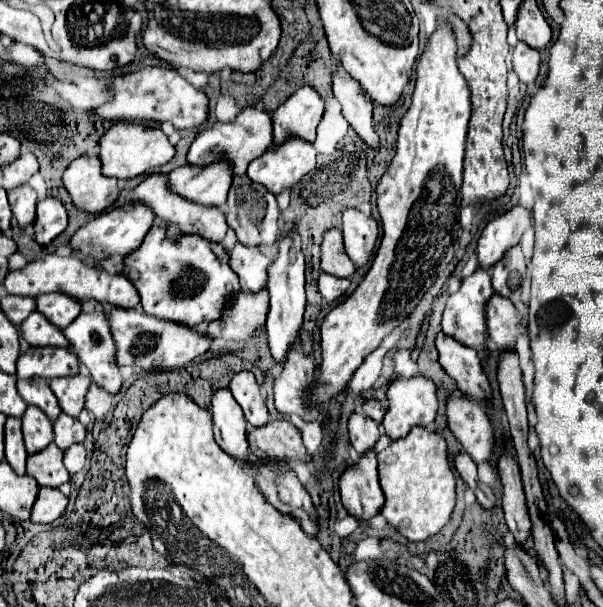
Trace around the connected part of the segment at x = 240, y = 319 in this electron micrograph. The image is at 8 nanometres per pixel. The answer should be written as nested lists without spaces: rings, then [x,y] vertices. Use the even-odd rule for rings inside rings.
[[[268,288],[262,292],[238,292],[238,300],[226,308],[226,316],[222,320],[214,320],[208,324],[206,334],[212,338],[226,338],[234,342],[244,342],[252,332],[266,322],[268,314]]]

